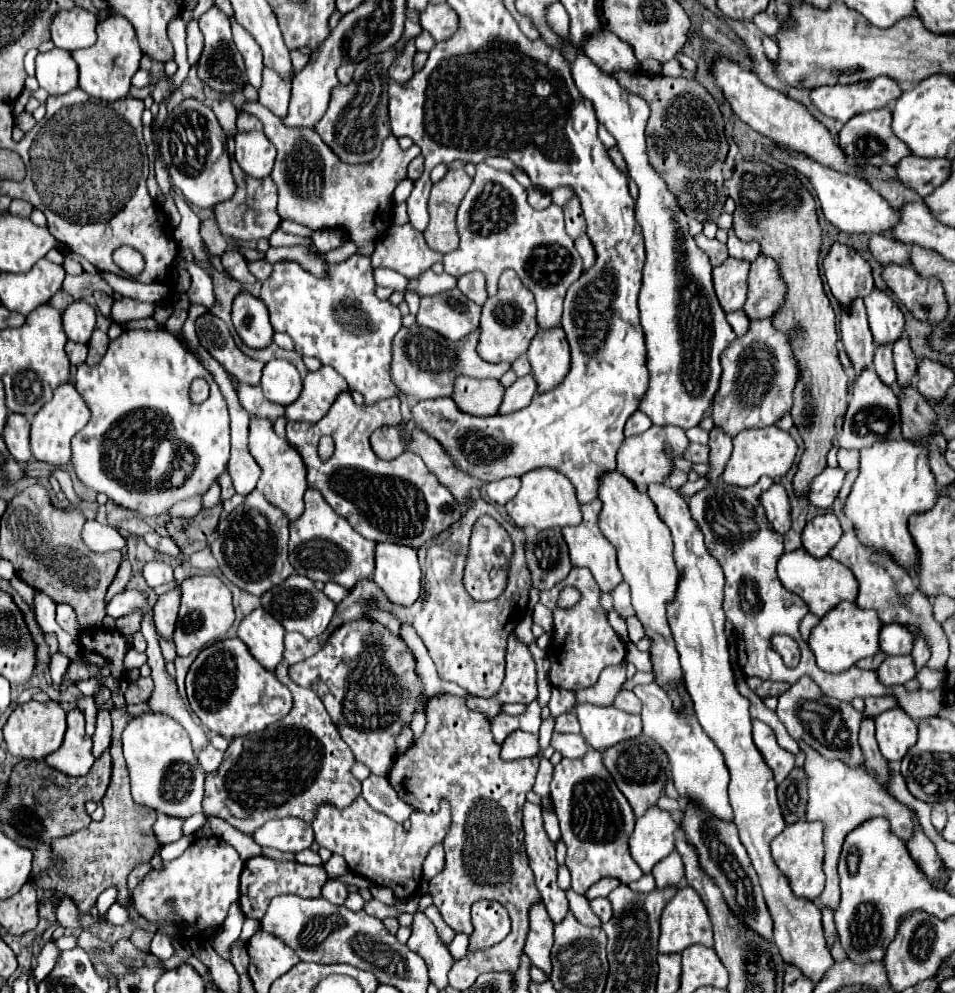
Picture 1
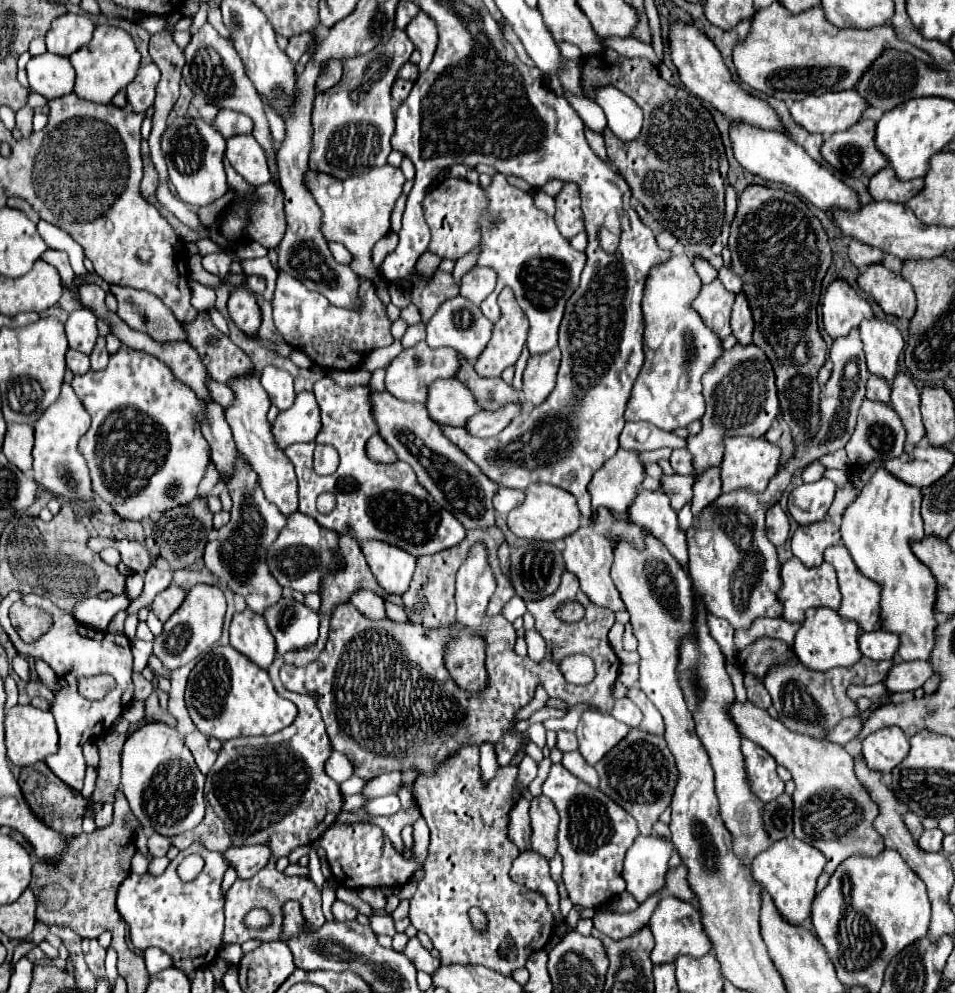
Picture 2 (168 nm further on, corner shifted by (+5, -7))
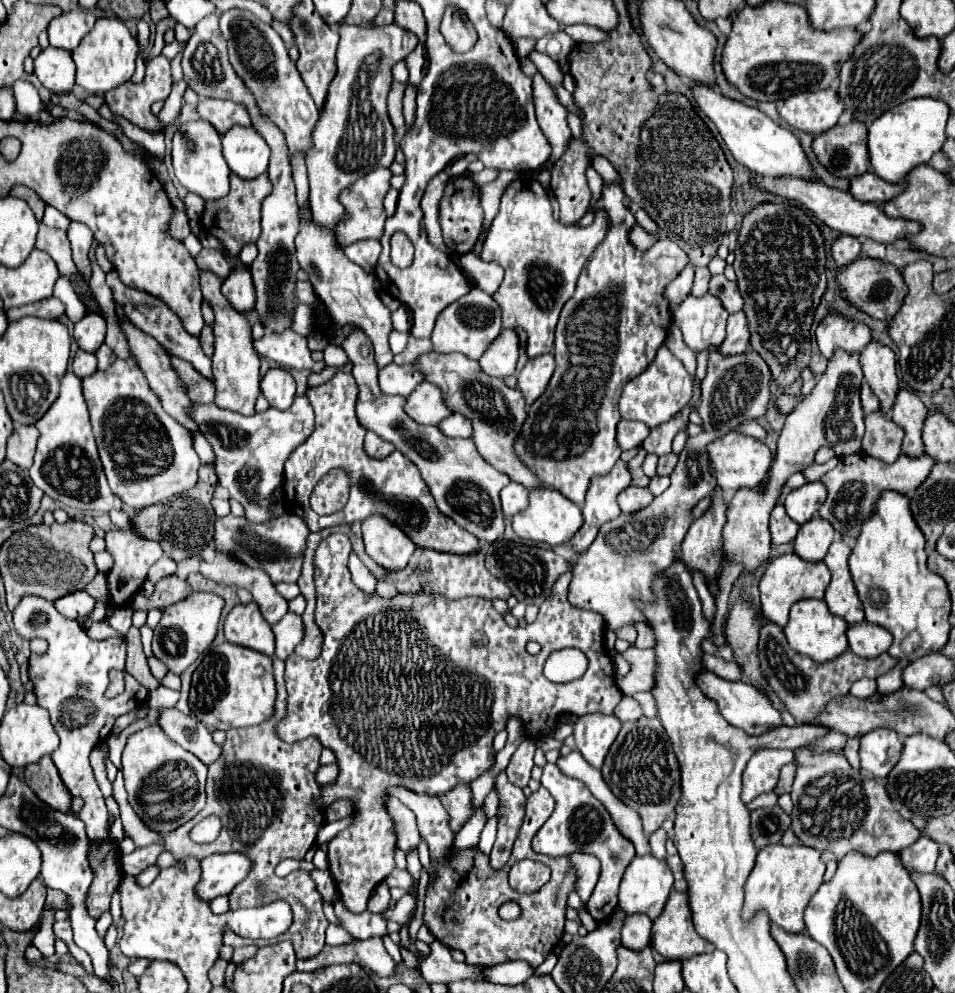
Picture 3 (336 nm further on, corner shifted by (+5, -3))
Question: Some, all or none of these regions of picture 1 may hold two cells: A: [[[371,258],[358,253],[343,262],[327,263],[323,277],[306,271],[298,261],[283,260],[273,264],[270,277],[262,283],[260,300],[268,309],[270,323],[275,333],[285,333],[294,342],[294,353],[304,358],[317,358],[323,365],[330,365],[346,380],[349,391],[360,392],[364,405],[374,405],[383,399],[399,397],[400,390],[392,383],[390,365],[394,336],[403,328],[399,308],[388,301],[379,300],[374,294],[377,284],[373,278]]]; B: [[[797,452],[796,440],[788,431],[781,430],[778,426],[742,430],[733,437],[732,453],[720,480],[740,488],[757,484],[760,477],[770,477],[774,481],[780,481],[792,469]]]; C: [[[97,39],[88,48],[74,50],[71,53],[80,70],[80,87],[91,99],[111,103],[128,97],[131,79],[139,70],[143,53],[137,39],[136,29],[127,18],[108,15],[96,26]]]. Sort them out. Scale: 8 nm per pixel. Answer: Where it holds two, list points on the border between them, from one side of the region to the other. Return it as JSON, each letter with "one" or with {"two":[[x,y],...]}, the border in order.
{"A":"one","B":"one","C":"one"}

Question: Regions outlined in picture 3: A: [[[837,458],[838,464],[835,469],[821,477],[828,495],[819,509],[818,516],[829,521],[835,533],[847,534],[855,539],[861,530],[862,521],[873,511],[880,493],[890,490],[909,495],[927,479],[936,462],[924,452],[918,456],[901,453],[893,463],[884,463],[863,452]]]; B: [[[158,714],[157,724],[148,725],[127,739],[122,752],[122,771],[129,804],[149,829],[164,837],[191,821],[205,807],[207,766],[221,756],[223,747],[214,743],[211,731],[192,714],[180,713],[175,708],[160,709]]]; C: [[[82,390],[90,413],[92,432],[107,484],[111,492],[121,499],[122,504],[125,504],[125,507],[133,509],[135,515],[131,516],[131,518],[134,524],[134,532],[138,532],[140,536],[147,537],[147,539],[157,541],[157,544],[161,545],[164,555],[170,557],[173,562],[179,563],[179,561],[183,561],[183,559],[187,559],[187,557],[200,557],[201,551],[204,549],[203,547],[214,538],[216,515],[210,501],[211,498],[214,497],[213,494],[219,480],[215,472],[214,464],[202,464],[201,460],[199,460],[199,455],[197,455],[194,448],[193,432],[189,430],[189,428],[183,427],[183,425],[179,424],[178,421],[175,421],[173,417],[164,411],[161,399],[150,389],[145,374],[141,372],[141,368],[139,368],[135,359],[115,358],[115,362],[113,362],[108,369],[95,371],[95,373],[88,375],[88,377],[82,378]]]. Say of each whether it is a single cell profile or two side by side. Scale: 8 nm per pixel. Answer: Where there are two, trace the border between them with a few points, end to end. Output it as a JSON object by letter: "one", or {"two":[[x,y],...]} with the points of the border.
{"A":"one","B":{"two":[[157,724],[168,736],[186,750],[192,752],[206,766]]},"C":{"two":[[202,464],[198,469],[198,478],[191,488],[150,504],[135,513]]}}

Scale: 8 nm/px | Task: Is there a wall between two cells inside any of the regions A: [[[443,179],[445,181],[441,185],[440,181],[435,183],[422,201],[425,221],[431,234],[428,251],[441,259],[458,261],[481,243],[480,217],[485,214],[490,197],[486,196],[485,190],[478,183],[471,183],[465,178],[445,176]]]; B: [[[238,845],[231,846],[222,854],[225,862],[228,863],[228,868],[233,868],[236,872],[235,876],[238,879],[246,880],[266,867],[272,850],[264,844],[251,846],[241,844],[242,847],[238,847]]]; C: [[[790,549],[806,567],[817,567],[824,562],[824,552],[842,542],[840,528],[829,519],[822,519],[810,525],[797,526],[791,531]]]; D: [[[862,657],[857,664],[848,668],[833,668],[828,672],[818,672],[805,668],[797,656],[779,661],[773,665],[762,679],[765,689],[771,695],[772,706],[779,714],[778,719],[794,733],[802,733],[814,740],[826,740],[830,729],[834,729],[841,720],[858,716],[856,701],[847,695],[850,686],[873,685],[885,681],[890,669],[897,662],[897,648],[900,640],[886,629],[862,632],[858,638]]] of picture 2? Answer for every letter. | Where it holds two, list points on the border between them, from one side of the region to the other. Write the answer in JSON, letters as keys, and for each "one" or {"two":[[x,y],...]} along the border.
{"A":"one","B":"one","C":"one","D":{"two":[[862,656],[868,656],[875,660],[896,659]]}}

